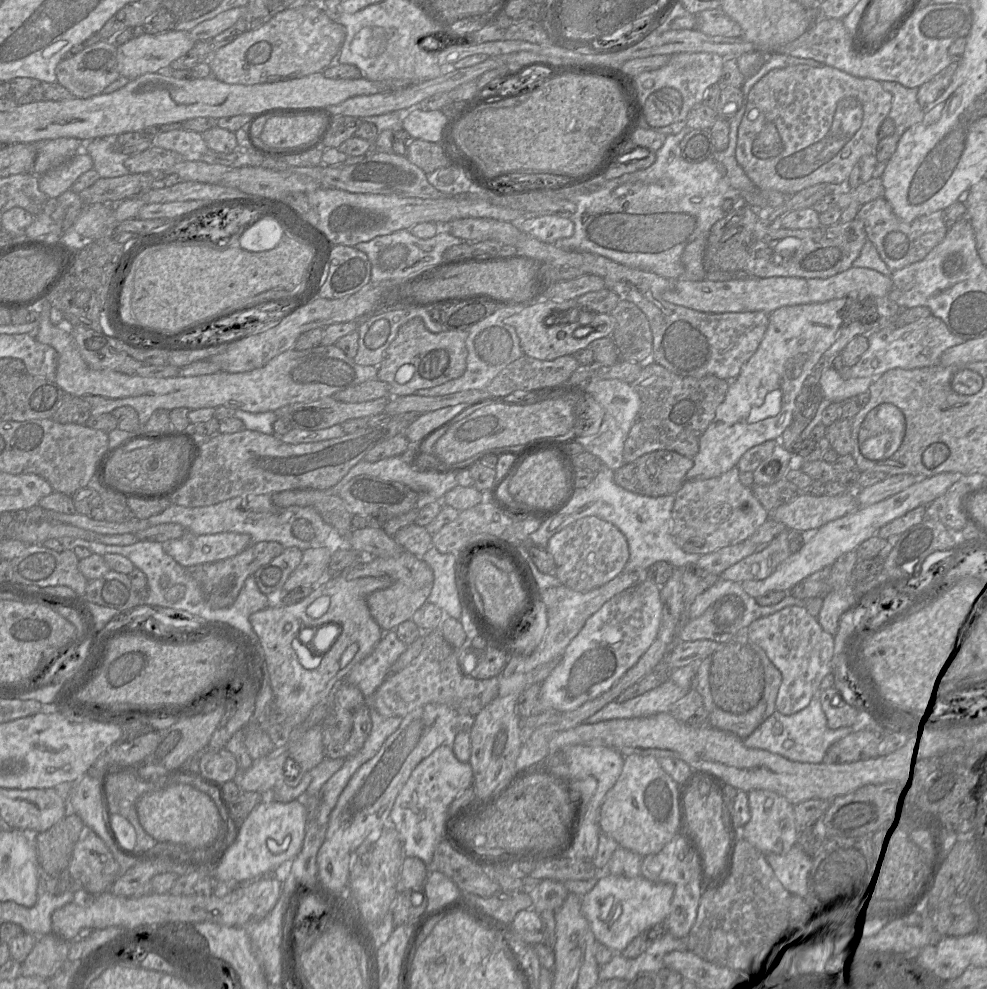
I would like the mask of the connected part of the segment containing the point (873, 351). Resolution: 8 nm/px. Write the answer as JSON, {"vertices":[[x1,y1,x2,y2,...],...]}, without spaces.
{"vertices":[[932,314,904,326,887,326,866,336,867,350,856,364,844,367,843,373,840,373,844,378,877,378,893,368,915,369,937,365,945,350,965,341,953,334,940,318]]}

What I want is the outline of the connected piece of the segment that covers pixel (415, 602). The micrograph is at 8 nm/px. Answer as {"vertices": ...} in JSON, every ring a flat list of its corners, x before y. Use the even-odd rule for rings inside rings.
{"vertices":[[402,551,399,555,389,558,364,558,337,575,346,579,382,575,392,578,393,583,390,587,374,591,366,599,371,616,384,632,395,630,400,623,412,618,413,614,426,603,434,581,429,565,408,551]]}

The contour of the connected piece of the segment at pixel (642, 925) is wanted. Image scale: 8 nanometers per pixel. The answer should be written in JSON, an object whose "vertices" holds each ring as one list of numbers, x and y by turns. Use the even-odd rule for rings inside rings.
{"vertices":[[600,873,594,887,580,898,581,910,599,943,614,953,622,953,644,930,666,919,674,889,668,883,654,883,643,876,626,878]]}

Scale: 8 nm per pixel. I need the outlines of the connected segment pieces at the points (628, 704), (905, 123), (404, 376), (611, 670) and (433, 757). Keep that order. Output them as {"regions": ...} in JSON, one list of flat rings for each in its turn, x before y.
{"regions":[[[670,679,659,686,624,702,612,701,582,723,596,723,612,719,625,719,668,713,668,706,680,697,683,690]],[[892,80,879,82,886,91,892,94,892,106,888,116,895,123,895,132,904,133,922,121,922,107,917,99,919,87,906,87]],[[413,318,400,327,396,337,385,350,383,359,377,367,377,379,388,384,390,397,415,394,419,389,432,388,459,378,466,370,466,339,466,330,432,333,421,318]],[[639,580,613,596,587,619,565,648,558,665,541,683,542,704,564,713,608,691,652,644,658,633,661,613,660,587,650,580]],[[451,743,442,744,416,766,398,794,389,816,401,835,404,858,420,858,429,872,432,863,429,859,433,860,434,849,443,839,443,825,448,807,459,794,472,786,472,781,471,765,456,758]]]}

